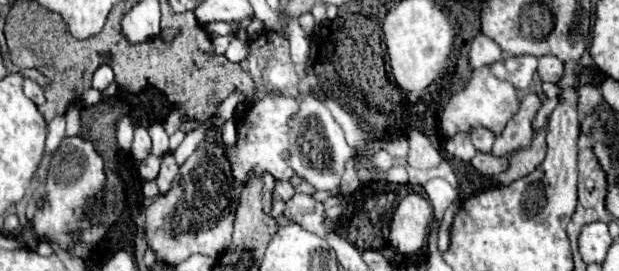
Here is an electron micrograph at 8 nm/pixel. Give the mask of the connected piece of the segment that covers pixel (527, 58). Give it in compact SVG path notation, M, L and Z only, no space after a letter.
M532 55L506 57L502 61L496 61L490 67L490 71L496 79L512 83L518 91L528 89L528 85L532 83L532 75L536 71L536 57L532 57Z

